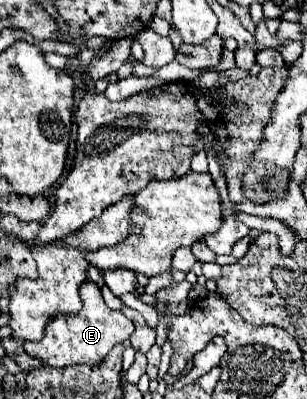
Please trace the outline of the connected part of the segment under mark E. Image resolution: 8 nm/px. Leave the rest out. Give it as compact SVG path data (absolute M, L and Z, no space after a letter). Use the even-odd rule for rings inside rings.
M84 281L80 287L82 309L76 315L56 315L48 327L42 341L26 341L24 351L40 359L50 367L66 367L66 365L100 365L100 361L108 355L108 351L126 341L134 333L134 325L120 311L110 309L100 293L100 287L92 281Z

